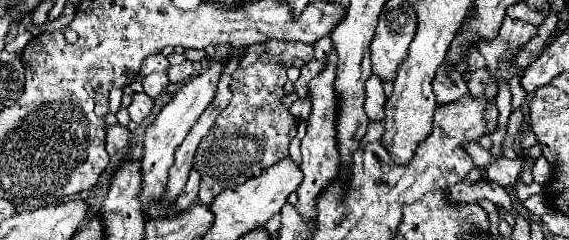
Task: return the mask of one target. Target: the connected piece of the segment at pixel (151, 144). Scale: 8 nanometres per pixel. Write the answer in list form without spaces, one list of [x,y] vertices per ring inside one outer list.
[[[222,58],[218,64],[212,64],[206,72],[194,76],[192,80],[188,80],[174,96],[172,100],[158,112],[154,124],[148,126],[146,134],[144,134],[144,156],[142,156],[142,192],[138,196],[138,200],[142,200],[142,208],[144,212],[150,212],[152,218],[162,218],[166,216],[168,208],[162,208],[162,204],[156,206],[158,196],[164,192],[166,180],[168,180],[168,170],[174,164],[174,150],[182,144],[182,140],[188,136],[190,128],[196,124],[196,120],[200,118],[200,114],[206,110],[206,106],[210,106],[210,102],[214,100],[216,94],[216,86],[218,80],[222,76],[222,68],[226,64],[228,58]]]

